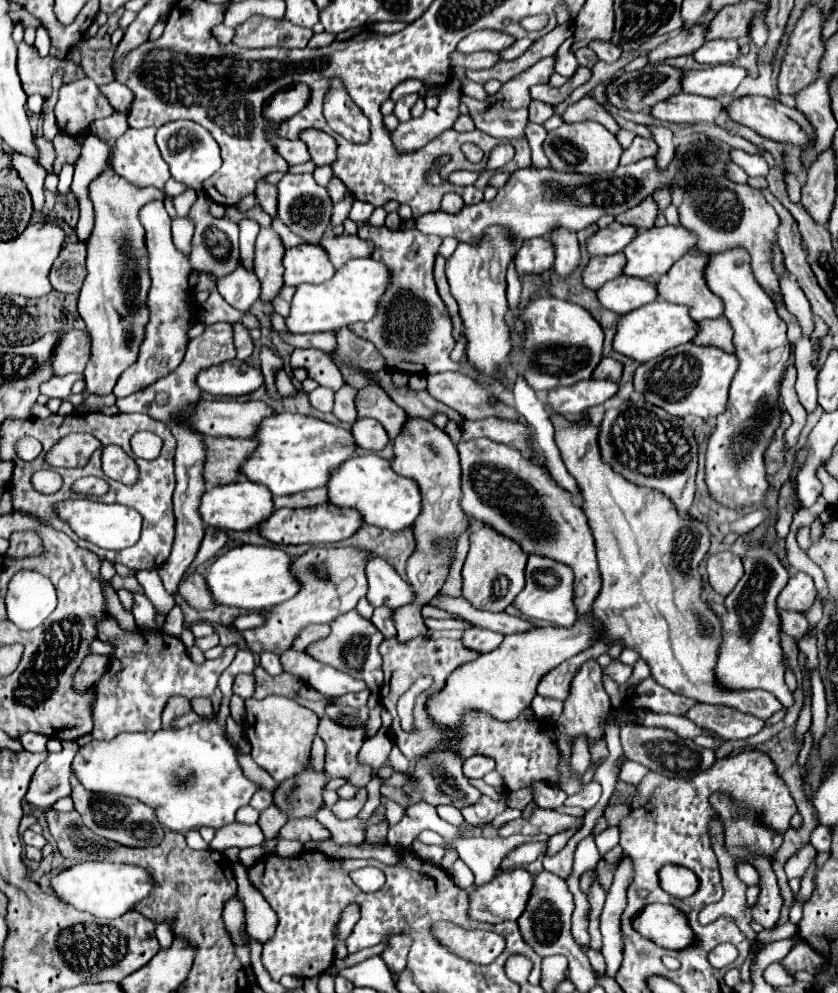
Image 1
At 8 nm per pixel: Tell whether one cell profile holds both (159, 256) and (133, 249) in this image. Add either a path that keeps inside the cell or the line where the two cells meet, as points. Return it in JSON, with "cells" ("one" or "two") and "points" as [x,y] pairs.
{"cells":"two","points":[[148,294],[151,287],[148,267],[149,255],[145,240],[146,232],[139,218],[139,212],[141,211]]}

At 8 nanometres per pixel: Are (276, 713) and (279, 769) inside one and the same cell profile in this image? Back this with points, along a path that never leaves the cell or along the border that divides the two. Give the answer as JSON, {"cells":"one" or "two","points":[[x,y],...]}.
{"cells":"one","points":[[279,742]]}

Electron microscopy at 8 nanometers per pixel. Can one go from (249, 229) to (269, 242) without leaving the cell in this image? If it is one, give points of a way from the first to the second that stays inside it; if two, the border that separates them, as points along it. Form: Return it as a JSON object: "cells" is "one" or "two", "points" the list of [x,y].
{"cells":"two","points":[[253,272],[255,259],[255,242],[258,238],[259,232],[261,231],[261,228]]}

